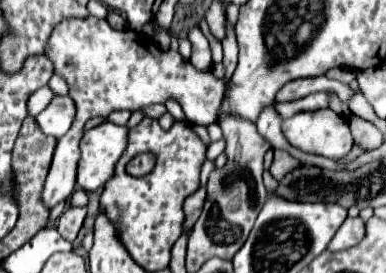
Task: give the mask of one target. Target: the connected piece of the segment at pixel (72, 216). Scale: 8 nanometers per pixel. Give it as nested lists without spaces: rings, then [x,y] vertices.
[[[69,206],[69,210],[65,210],[65,212],[61,214],[61,218],[59,218],[57,232],[59,232],[65,240],[73,242],[75,236],[77,236],[77,232],[81,230],[81,224],[83,224],[83,220],[85,220],[85,214],[87,214],[87,208],[73,208],[73,206]]]

